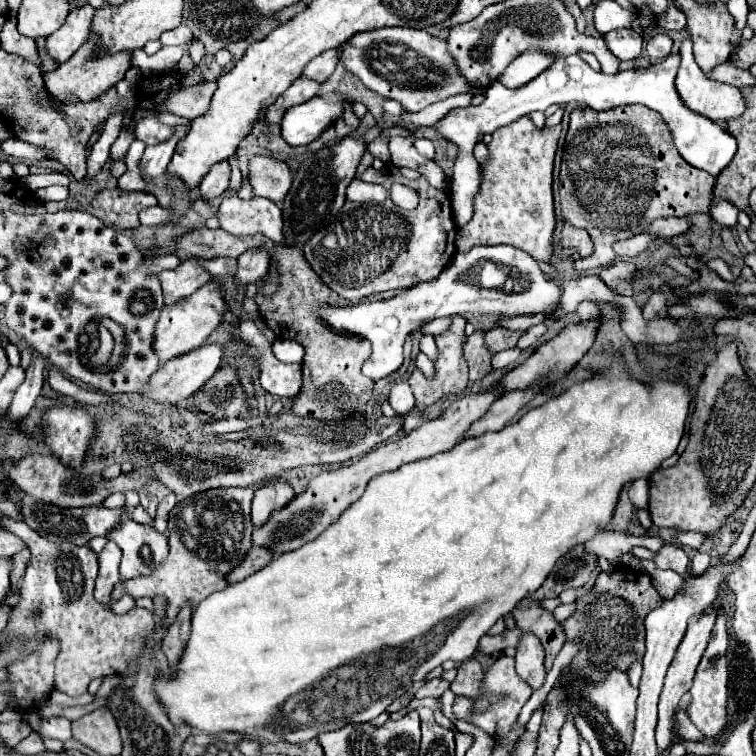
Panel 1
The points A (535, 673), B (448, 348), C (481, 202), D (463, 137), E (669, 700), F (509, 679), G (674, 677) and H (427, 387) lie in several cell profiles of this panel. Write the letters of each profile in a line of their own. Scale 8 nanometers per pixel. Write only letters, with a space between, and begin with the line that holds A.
A
B H
C
D
E G
F

